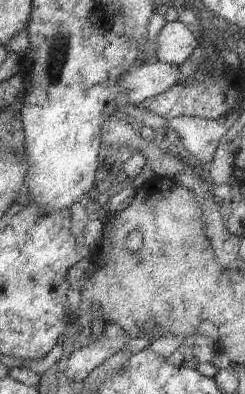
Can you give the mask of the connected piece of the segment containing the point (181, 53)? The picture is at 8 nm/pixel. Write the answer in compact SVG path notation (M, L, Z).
M181 21L167 22L156 37L156 61L179 67L200 43L186 24Z

